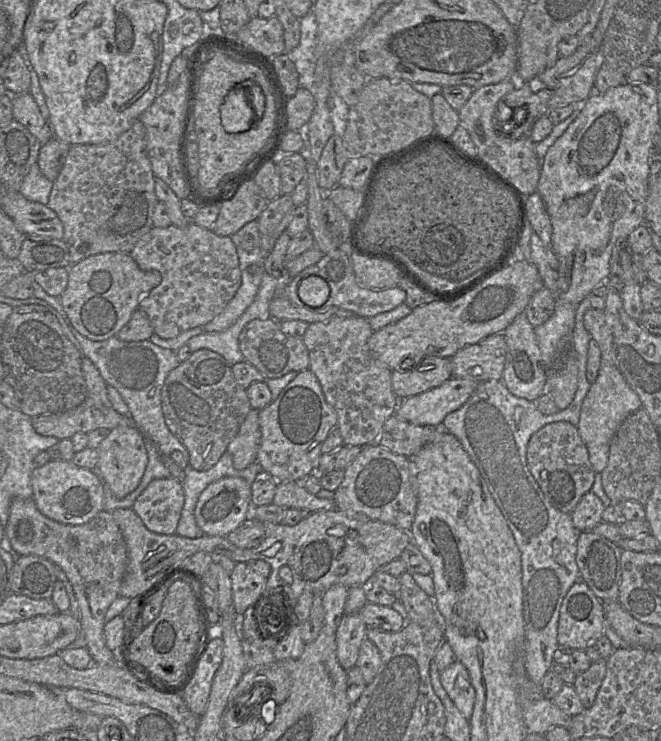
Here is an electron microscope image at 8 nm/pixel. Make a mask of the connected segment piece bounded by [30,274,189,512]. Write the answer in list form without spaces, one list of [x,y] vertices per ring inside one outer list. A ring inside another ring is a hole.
[[[33,274],[30,275],[32,277],[34,297],[46,301],[61,315],[65,324],[81,345],[83,357],[87,357],[91,360],[99,370],[107,385],[113,386],[117,389],[128,405],[129,416],[131,417],[134,425],[145,437],[148,464],[137,488],[127,496],[117,498],[111,492],[108,484],[105,481],[103,482],[103,510],[112,512],[117,508],[132,508],[137,497],[152,480],[172,477],[170,471],[165,467],[162,461],[162,456],[170,456],[173,451],[178,450],[189,462],[188,450],[170,432],[165,423],[162,412],[162,387],[168,374],[180,364],[176,351],[161,348],[153,344],[150,340],[125,342],[120,340],[117,336],[113,336],[104,341],[93,341],[84,337],[72,325],[69,317],[63,309],[60,298],[47,294],[42,287],[33,280]]]

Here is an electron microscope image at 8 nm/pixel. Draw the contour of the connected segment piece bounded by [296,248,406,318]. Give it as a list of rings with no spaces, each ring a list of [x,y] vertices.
[[[336,248],[328,253],[324,253],[318,262],[305,268],[296,276],[300,276],[300,279],[318,276],[328,283],[330,287],[328,300],[322,306],[313,309],[337,307],[352,311],[357,316],[370,318],[377,314],[393,310],[397,306],[403,304],[406,299],[406,293],[400,287],[387,290],[371,290],[361,287],[356,281],[350,260],[350,252],[347,251],[346,248]]]

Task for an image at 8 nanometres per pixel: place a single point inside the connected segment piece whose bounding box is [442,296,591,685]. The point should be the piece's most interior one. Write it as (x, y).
(494, 427)

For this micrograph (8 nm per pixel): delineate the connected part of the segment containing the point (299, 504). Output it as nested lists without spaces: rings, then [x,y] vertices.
[[[302,481],[279,482],[272,503],[285,509],[305,508],[311,512],[336,508],[334,500],[318,498],[304,487]]]

